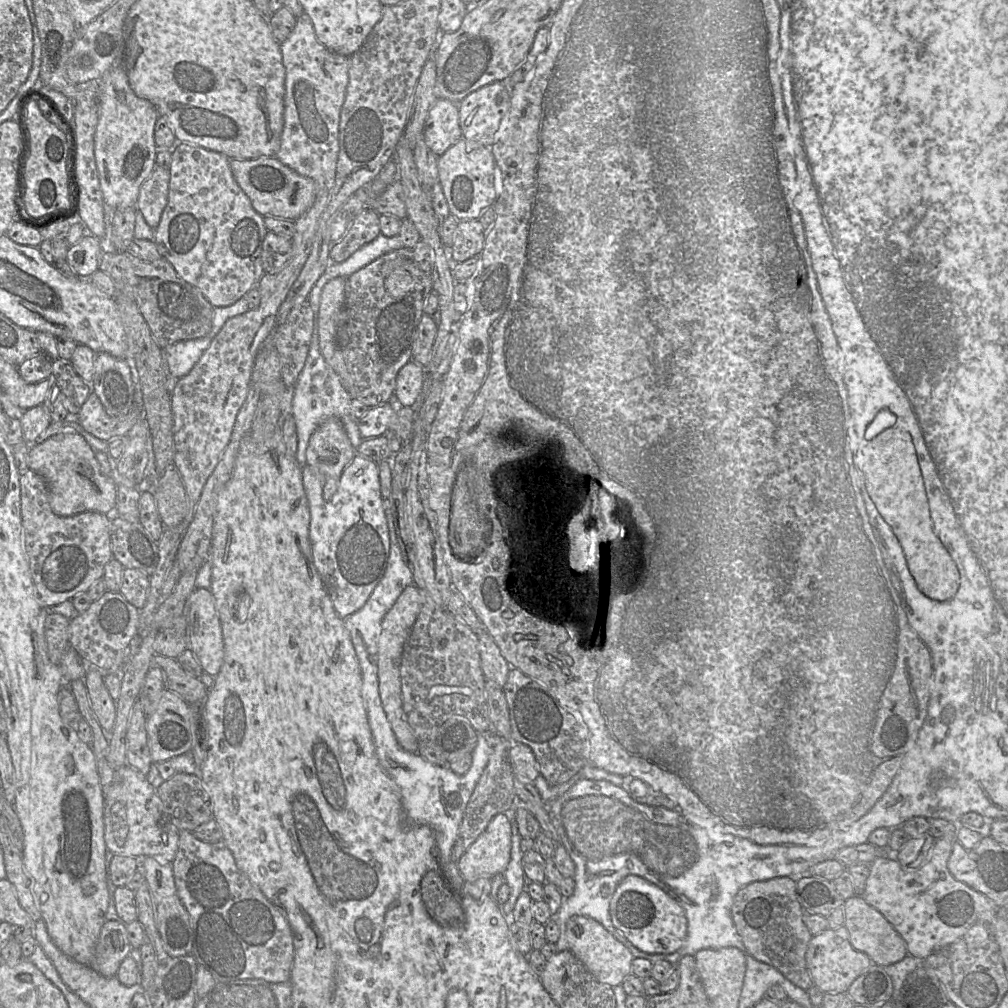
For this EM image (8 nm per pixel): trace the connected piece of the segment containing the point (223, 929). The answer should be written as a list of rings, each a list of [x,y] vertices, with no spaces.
[[[180,830],[176,857],[171,863],[175,885],[178,896],[188,912],[190,925],[193,934],[193,944],[190,956],[192,956],[198,966],[203,966],[208,970],[217,982],[231,982],[241,979],[261,979],[271,983],[281,983],[290,981],[290,974],[295,957],[293,932],[286,913],[278,906],[270,902],[259,887],[242,872],[235,863],[232,852],[223,841],[217,843],[206,843],[197,839],[194,834],[187,830]]]

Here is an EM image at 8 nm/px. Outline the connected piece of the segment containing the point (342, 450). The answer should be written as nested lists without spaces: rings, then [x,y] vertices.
[[[337,417],[325,419],[312,433],[305,452],[306,466],[314,468],[324,477],[323,497],[326,500],[330,500],[337,491],[343,470],[356,454],[356,448],[351,444],[343,423]]]

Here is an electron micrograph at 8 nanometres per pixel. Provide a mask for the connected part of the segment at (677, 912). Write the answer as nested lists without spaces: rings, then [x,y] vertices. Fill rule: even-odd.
[[[626,876],[617,886],[609,906],[614,927],[637,949],[648,954],[675,953],[687,937],[687,917],[683,907],[664,890],[636,876]]]

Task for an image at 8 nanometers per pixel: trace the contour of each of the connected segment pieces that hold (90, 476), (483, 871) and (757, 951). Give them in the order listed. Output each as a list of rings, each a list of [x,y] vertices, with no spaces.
[[[59,433],[41,444],[31,445],[27,464],[47,481],[51,508],[57,515],[68,517],[87,511],[112,515],[116,510],[117,486],[101,472],[95,450],[80,434]]]
[[[497,814],[485,831],[458,861],[466,881],[491,879],[503,874],[511,858],[512,822],[510,815]]]
[[[775,877],[744,886],[734,897],[731,915],[750,955],[778,969],[796,986],[808,990],[814,985],[806,964],[806,951],[813,935],[803,922],[803,909],[796,892],[798,878]]]

